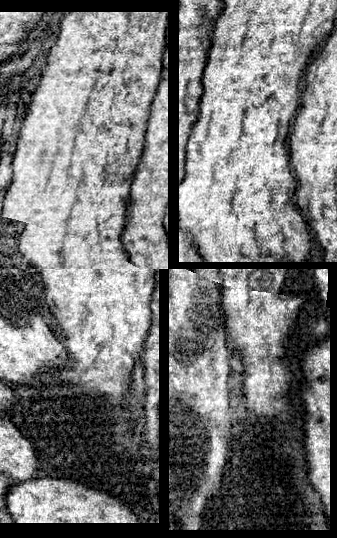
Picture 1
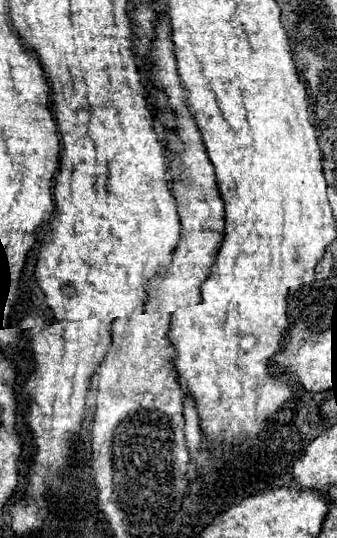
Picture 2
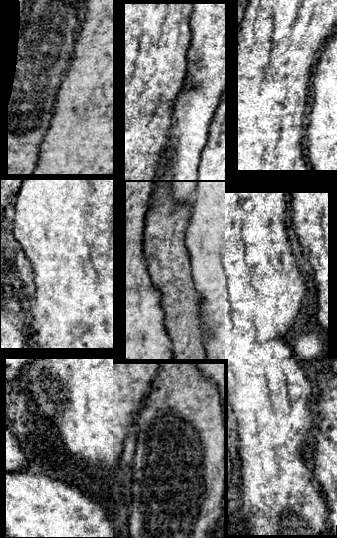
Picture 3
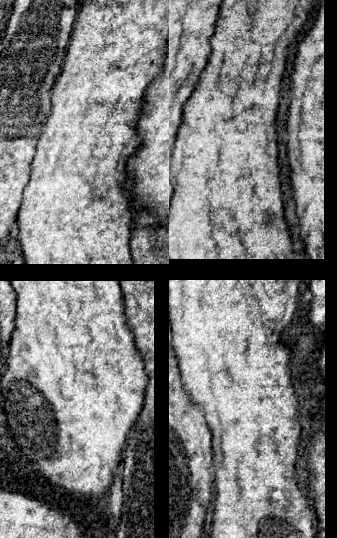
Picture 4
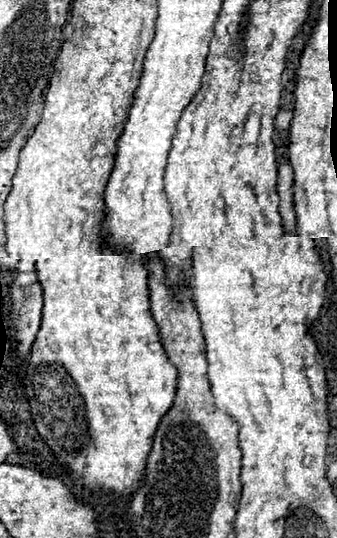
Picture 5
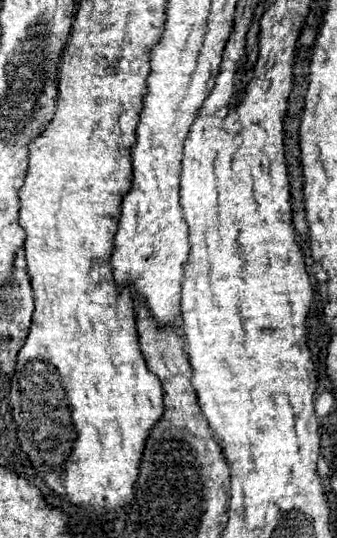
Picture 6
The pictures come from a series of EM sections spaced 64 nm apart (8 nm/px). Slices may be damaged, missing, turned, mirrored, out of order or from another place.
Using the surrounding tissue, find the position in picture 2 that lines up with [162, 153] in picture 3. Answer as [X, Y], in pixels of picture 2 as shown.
[205, 143]

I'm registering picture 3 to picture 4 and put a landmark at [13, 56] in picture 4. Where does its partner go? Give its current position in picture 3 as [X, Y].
[22, 58]

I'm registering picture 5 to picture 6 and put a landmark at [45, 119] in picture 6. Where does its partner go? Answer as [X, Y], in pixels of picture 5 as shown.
[32, 119]

